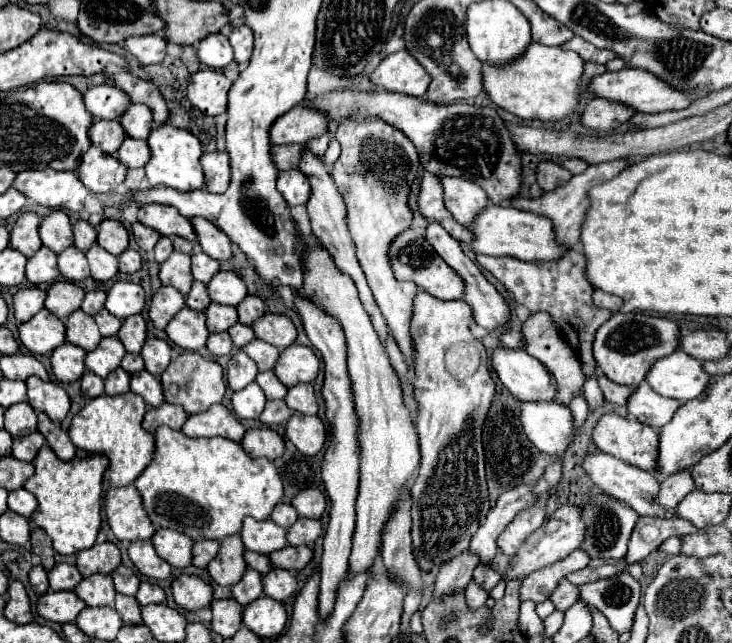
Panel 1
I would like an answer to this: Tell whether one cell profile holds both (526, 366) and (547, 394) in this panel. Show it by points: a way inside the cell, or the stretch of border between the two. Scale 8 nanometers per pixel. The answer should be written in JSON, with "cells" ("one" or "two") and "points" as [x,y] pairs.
{"cells":"one","points":[[538,381]]}

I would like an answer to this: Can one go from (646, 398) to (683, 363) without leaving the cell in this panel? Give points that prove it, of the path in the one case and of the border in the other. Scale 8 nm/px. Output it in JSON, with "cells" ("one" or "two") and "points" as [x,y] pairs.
{"cells":"two","points":[[645,381],[657,394],[667,398],[674,398],[682,403]]}

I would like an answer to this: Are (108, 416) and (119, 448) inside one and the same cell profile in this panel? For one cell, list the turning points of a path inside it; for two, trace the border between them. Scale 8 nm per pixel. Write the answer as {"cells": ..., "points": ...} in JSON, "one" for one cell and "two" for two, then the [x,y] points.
{"cells":"one","points":[[119,446]]}

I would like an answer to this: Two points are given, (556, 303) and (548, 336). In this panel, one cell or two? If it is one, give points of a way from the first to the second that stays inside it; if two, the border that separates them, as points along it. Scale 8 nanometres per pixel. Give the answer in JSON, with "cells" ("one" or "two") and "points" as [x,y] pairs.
{"cells":"two","points":[[531,313],[549,313],[552,323],[556,326],[556,329],[560,330],[560,337],[563,337],[564,341],[567,341],[567,344],[573,350]]}

